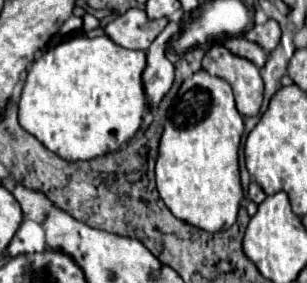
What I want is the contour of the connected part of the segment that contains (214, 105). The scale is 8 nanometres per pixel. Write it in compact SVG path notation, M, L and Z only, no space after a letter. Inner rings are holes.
M200 70L182 82L168 110L156 160L160 198L176 218L206 232L220 232L236 222L244 196L238 170L242 134L244 120L234 106L232 88L226 80Z

